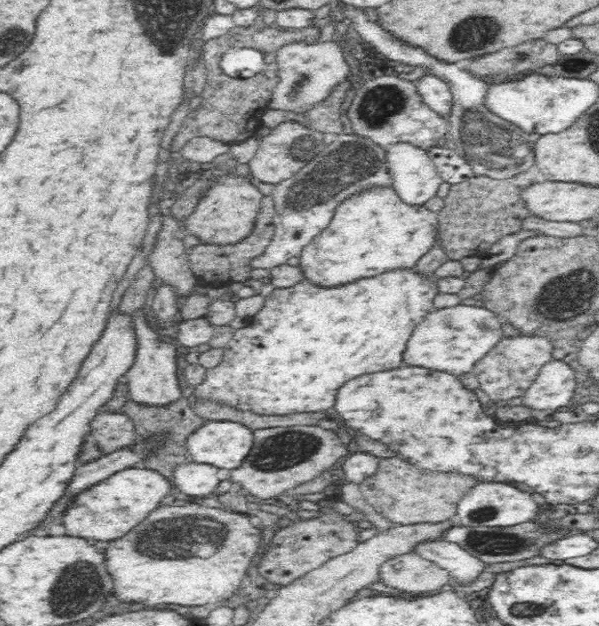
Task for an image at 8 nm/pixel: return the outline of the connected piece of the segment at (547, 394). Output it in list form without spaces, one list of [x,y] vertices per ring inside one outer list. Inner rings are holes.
[[[555,361],[545,364],[539,371],[535,383],[522,397],[523,405],[531,410],[562,411],[570,406],[570,401],[577,393],[576,377],[567,361]]]

